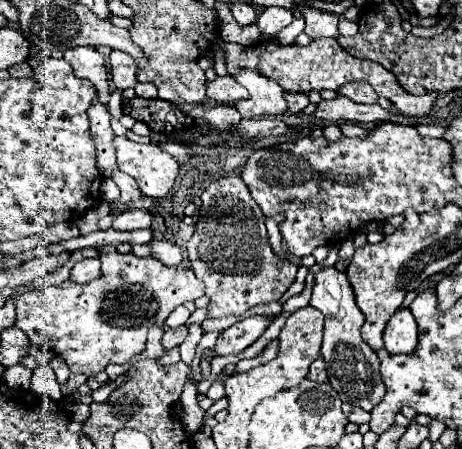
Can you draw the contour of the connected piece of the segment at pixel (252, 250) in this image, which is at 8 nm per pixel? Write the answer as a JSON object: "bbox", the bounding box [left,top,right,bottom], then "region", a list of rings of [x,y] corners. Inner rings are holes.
{"bbox":[188,177,298,317],"region":[[[224,177],[202,193],[200,219],[196,223],[196,233],[188,241],[188,259],[194,275],[206,285],[206,295],[210,297],[208,313],[210,317],[240,317],[258,303],[268,303],[280,299],[286,289],[294,283],[298,267],[290,261],[280,259],[268,239],[264,227],[264,213],[254,203],[248,187],[240,177]],[[234,265],[256,265],[256,275],[234,275],[220,273],[218,269],[234,269]]]}

